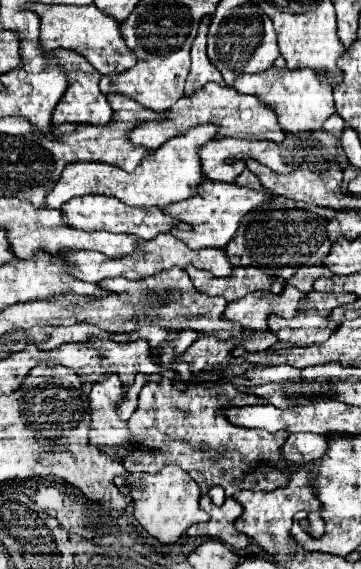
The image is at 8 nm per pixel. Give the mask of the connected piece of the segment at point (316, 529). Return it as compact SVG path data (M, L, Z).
M312 512L308 514L308 521L311 529L310 535L314 538L321 538L325 530L325 522L319 512Z

